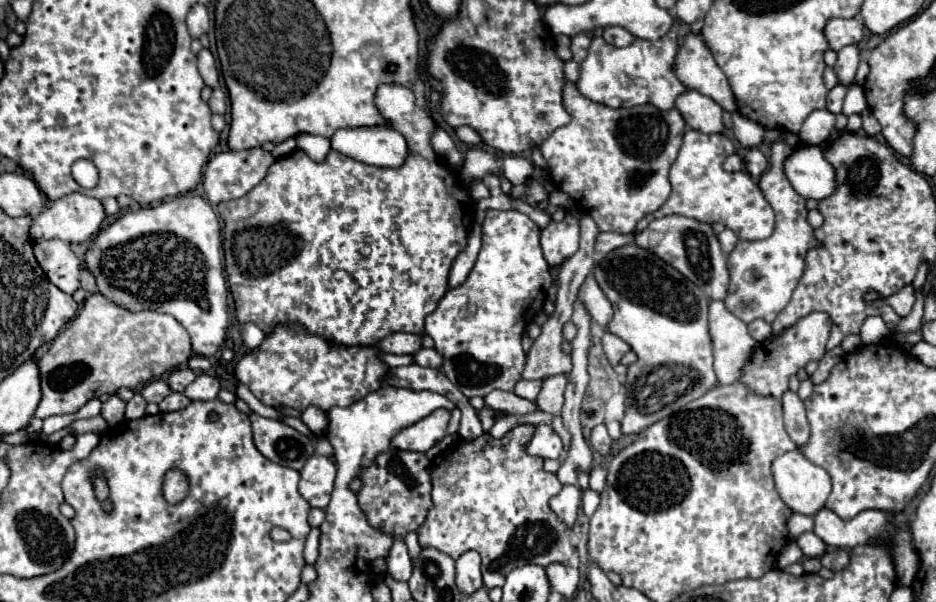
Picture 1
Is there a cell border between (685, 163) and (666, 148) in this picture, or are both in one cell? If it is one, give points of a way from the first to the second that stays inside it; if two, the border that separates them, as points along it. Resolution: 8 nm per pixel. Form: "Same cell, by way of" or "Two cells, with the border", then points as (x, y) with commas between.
Two cells, with the border (636, 226), (644, 216), (661, 208), (662, 204), (670, 197), (670, 168), (678, 157), (678, 152), (682, 147), (684, 134), (686, 134), (687, 129)

